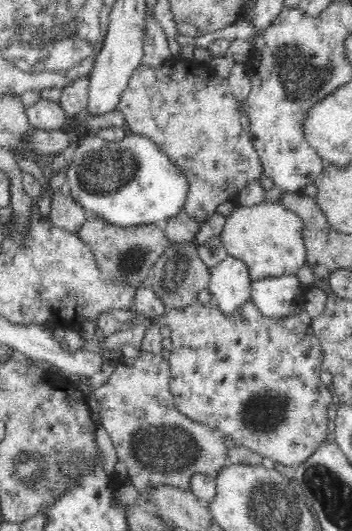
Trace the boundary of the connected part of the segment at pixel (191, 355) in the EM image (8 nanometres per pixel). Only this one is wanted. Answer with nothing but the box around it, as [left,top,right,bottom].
[144,298,332,472]

